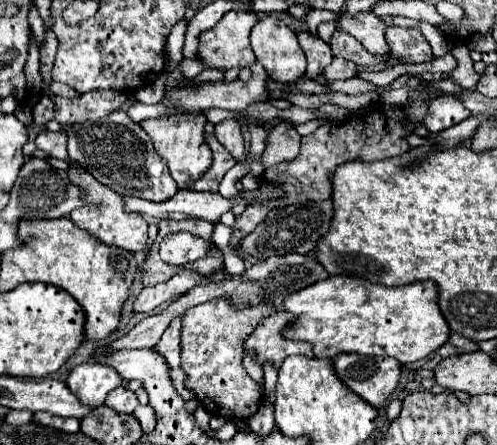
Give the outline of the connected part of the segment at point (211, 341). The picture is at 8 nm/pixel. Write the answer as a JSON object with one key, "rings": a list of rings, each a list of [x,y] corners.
{"rings":[[[214,298],[208,300],[204,304],[198,304],[194,308],[190,308],[184,314],[184,328],[182,328],[182,370],[188,374],[188,388],[194,392],[194,396],[198,398],[198,402],[206,408],[206,412],[210,412],[212,416],[224,416],[224,418],[250,418],[256,414],[256,410],[260,408],[258,402],[264,400],[264,384],[258,384],[256,380],[252,380],[248,376],[248,372],[242,366],[242,358],[244,358],[244,340],[256,330],[256,326],[274,312],[274,308],[270,304],[260,304],[256,308],[246,308],[246,310],[232,310],[230,304],[222,298]]]}

